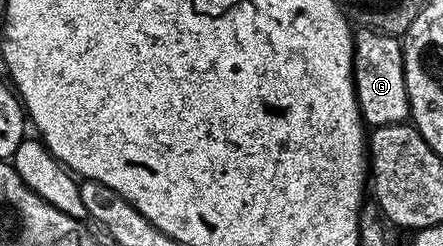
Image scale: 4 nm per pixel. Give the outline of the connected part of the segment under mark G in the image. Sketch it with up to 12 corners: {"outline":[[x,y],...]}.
{"outline":[[354,32],[355,96],[368,128],[406,123],[403,44]]}

